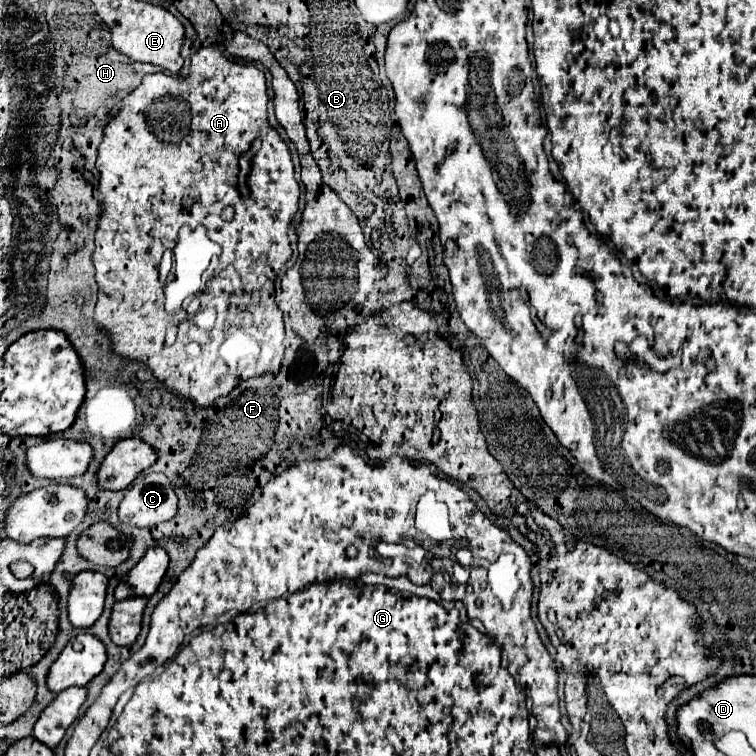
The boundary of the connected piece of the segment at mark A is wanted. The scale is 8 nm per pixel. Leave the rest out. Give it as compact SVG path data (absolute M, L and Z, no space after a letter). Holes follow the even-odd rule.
M215 44L203 46L191 54L187 76L165 76L159 72L147 74L143 82L123 98L123 108L107 122L99 144L97 190L101 198L101 212L97 218L93 252L99 298L93 320L107 332L111 350L117 352L117 356L145 364L167 392L191 400L195 408L209 408L217 398L227 396L243 380L277 374L283 362L285 328L282 312L275 304L275 278L293 256L289 232L291 220L299 210L299 184L293 174L287 144L267 122L267 100L265 74L257 66L231 62L217 50ZM157 132L163 132L165 140L161 140ZM255 138L263 141L251 162L251 172L247 176L249 196L245 198L239 194L239 156L249 150ZM185 198L187 210L181 206ZM227 206L235 210L235 216L229 222L221 218L221 212ZM183 224L189 224L191 228L197 224L205 226L209 238L223 248L221 260L215 261L213 267L209 265L202 276L204 284L212 277L222 277L217 278L219 286L211 288L211 298L202 298L203 295L199 294L198 311L215 309L217 320L211 336L197 326L181 324L183 328L179 330L177 342L167 346L165 332L169 314L163 308L163 288L157 274L163 252L167 248L175 248L177 234Z

